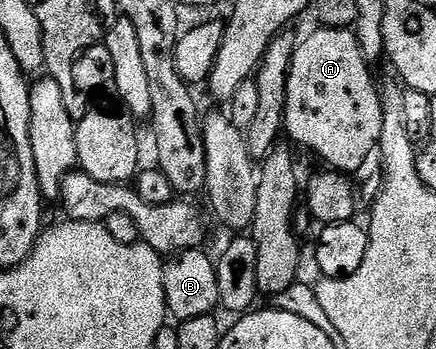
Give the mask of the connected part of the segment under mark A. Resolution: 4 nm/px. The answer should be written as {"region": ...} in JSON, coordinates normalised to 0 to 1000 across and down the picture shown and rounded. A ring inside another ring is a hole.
{"region":[[[734,77],[718,100],[690,109],[665,186],[656,244],[651,375],[679,410],[745,456],[755,481],[782,496],[810,496],[865,430],[876,381],[876,301],[867,238],[853,229],[856,195],[830,163],[814,97],[775,77]]]}

